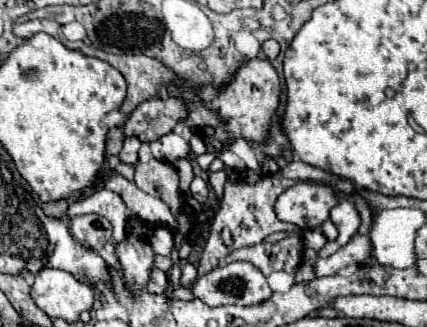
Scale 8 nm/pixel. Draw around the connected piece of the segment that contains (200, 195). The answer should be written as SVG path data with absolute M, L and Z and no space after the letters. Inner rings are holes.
M194 177L192 185L190 185L190 191L192 191L192 197L198 201L198 203L204 203L208 199L208 183L200 177Z

